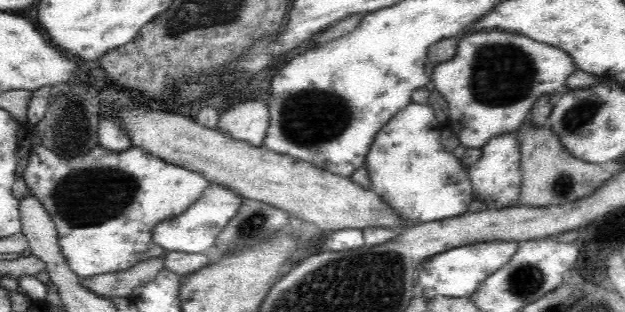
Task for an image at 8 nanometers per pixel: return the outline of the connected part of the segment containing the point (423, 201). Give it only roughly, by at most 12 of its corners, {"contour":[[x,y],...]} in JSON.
{"contour":[[409,103],[367,150],[369,188],[403,222],[470,212],[467,168]]}

